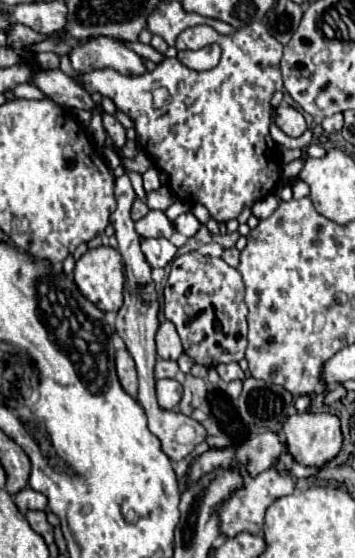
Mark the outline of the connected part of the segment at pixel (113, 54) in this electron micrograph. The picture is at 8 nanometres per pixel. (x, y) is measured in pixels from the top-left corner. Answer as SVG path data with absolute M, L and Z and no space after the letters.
M100 36L84 46L78 46L70 52L70 60L74 70L80 74L94 68L112 68L120 74L130 76L142 76L148 72L144 66L144 58L128 50L124 44L106 36Z

